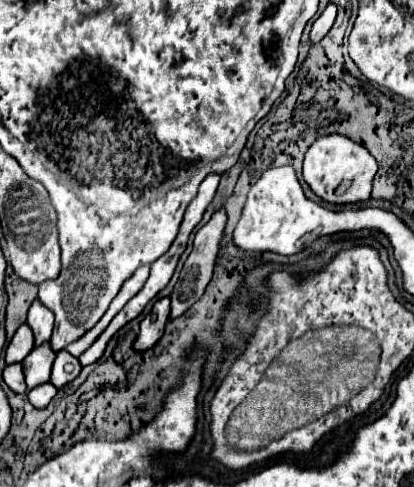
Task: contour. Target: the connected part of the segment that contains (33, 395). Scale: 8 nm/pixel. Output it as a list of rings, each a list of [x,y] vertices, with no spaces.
[[[47,382],[47,384],[37,386],[35,390],[31,390],[31,392],[27,394],[27,398],[29,398],[29,402],[31,402],[37,410],[41,410],[41,408],[45,408],[45,406],[53,400],[55,394],[57,394],[57,390]]]

